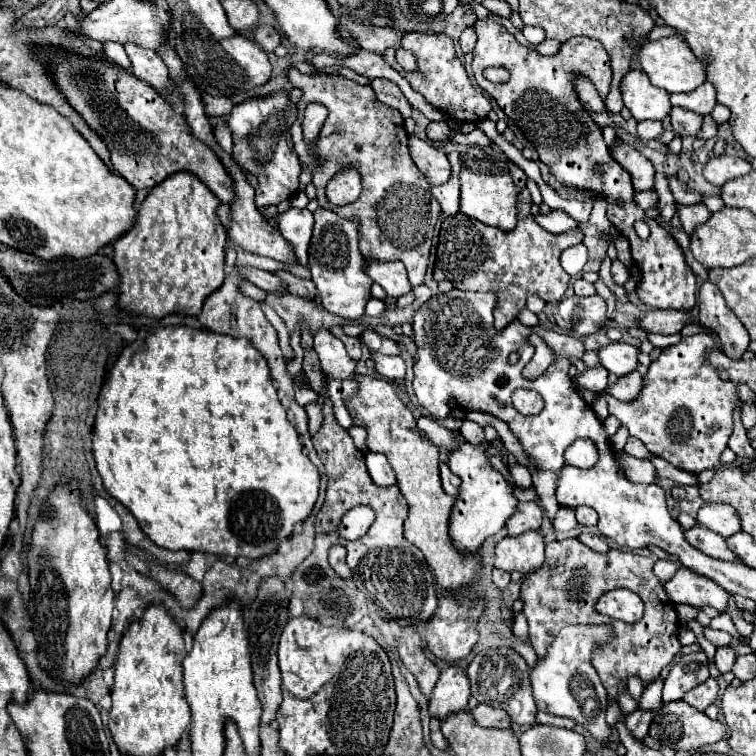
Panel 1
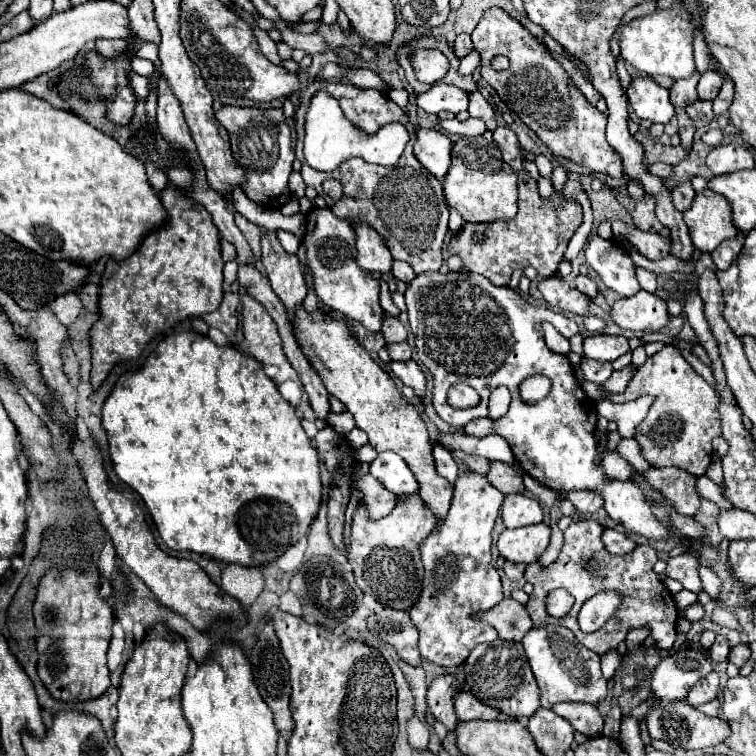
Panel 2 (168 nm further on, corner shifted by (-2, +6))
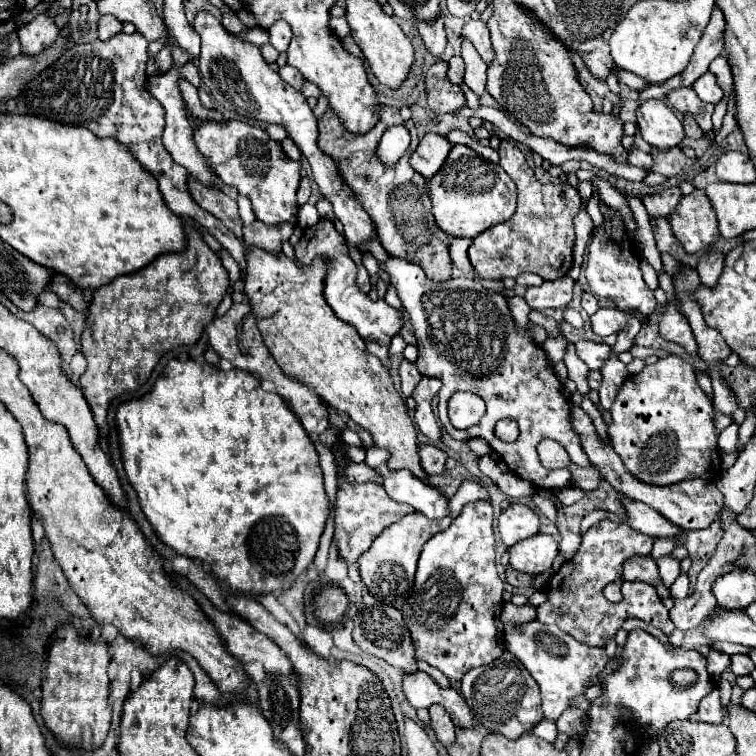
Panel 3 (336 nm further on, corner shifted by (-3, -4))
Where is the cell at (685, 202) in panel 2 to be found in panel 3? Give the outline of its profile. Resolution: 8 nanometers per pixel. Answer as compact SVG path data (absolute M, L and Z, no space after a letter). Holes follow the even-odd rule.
M673 186L673 188L667 188L665 192L661 192L657 196L645 196L643 204L645 204L651 218L669 216L677 208L681 196L683 196L683 192L677 186Z

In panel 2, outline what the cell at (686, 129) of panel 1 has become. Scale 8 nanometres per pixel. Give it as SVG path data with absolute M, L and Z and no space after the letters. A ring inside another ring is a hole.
M694 72L690 78L674 80L674 84L670 86L670 100L676 108L684 108L686 104L692 104L698 98L696 94L698 80L700 80L700 72Z

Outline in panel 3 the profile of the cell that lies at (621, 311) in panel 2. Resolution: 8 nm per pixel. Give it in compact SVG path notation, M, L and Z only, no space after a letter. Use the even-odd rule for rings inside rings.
M599 308L597 314L591 316L593 332L599 334L599 336L617 334L619 330L623 330L627 326L627 320L629 320L631 314L641 322L641 326L647 326L647 318L637 314L635 310L633 312L625 312L625 310L617 310L617 308Z

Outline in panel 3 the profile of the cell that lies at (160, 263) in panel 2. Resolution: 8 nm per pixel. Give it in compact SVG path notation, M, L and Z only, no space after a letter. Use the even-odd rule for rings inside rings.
M185 222L187 248L183 252L169 252L157 256L149 266L141 268L135 274L119 276L113 282L95 290L87 326L81 334L81 352L87 360L87 370L81 378L85 388L85 398L91 406L95 422L99 426L101 436L107 434L107 408L113 398L127 390L137 390L153 372L159 358L179 344L195 344L203 332L203 328L215 318L215 310L221 304L223 296L229 288L229 274L221 264L221 258L205 244L201 232Z

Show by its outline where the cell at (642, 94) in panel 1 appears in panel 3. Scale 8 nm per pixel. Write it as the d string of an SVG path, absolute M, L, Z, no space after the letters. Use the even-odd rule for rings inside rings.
M645 100L637 106L637 126L645 142L659 150L677 146L683 140L683 124L663 100Z

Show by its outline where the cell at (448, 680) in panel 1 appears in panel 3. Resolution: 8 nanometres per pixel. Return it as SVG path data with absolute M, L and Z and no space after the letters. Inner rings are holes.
M431 706L429 714L431 714L431 726L435 730L437 740L445 748L449 748L455 742L455 726L453 726L449 714L443 710L443 706Z

